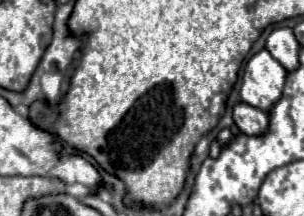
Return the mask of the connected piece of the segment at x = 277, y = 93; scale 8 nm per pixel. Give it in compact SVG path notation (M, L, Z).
M261 50L245 66L241 100L269 114L269 110L273 110L273 102L281 98L285 74L287 70L267 50Z

